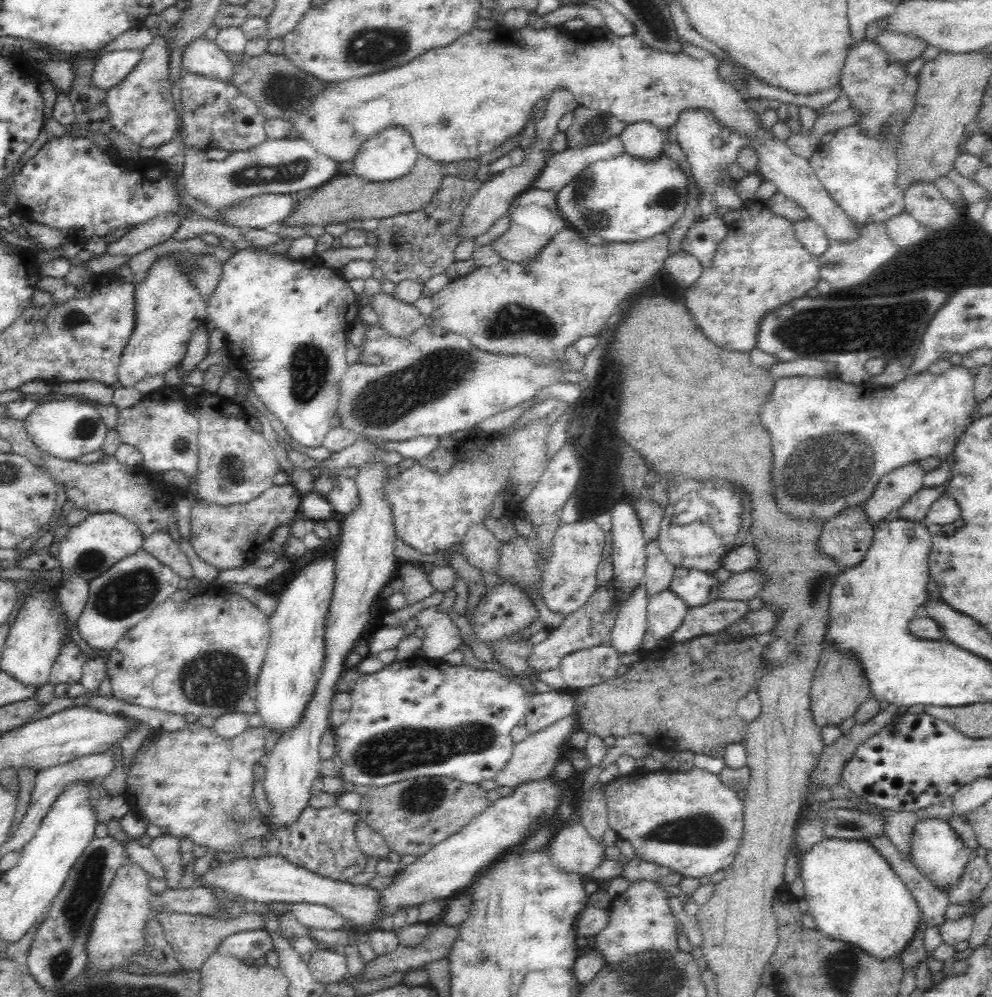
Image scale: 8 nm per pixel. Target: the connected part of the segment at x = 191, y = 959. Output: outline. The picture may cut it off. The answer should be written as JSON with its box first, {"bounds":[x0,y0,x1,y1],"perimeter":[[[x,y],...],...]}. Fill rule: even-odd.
{"bounds":[155,910,264,970],"perimeter":[[[158,910],[155,912],[156,918],[161,922],[163,936],[174,949],[174,955],[178,963],[186,970],[200,969],[218,948],[219,942],[228,935],[260,929],[264,925],[262,917],[257,913],[240,913],[237,917],[229,919],[218,919],[202,915],[186,914],[181,912],[166,912]]]}

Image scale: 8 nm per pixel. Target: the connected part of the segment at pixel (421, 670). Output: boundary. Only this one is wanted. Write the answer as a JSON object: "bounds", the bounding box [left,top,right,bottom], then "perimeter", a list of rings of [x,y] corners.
{"bounds":[333,656,533,787],"perimeter":[[[411,656],[401,661],[397,660],[389,665],[385,665],[381,670],[374,674],[363,674],[353,684],[351,697],[350,717],[346,723],[341,726],[333,727],[338,747],[338,756],[343,763],[340,770],[340,777],[345,782],[351,782],[354,785],[362,784],[374,787],[381,787],[392,784],[393,782],[402,782],[418,776],[434,776],[456,778],[466,784],[480,784],[484,780],[494,780],[506,768],[512,757],[515,741],[512,739],[511,732],[516,726],[519,726],[520,720],[525,718],[530,710],[531,697],[533,694],[526,692],[518,681],[507,676],[500,675],[496,670],[474,669],[461,663],[452,666],[450,663],[432,659],[426,656]]]}

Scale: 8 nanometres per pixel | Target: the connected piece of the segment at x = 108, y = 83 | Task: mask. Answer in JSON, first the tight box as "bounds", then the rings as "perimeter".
{"bounds":[92,49,142,90],"perimeter":[[[123,49],[108,52],[98,58],[92,81],[96,86],[110,90],[113,86],[118,86],[140,62],[142,51],[136,49]]]}

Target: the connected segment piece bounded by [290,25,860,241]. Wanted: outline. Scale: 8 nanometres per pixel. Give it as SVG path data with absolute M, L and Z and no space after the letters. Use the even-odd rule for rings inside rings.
M499 25L487 31L474 27L456 42L428 50L406 66L386 70L384 74L352 78L350 82L342 82L332 86L330 90L324 90L306 110L302 110L290 121L294 123L294 130L300 132L320 154L337 163L354 160L364 142L389 126L400 126L411 134L419 154L443 164L478 159L482 154L496 149L507 138L521 132L535 102L540 98L547 100L557 86L572 91L579 106L605 112L626 123L637 120L652 122L663 130L673 126L682 109L708 109L720 119L722 125L742 135L746 146L752 146L758 151L758 175L763 180L773 182L777 193L798 202L808 217L826 232L829 241L854 240L858 236L859 224L850 221L850 218L842 213L842 209L834 205L834 200L816 178L808 159L794 154L785 145L785 141L773 138L770 129L756 130L758 117L748 109L744 97L731 87L732 83L721 80L715 70L708 70L700 60L693 59L684 52L666 54L652 50L633 34L618 37L610 35L602 28L570 31L568 28L552 25L539 31L528 25L520 29ZM747 134L755 136L752 145L746 140Z

